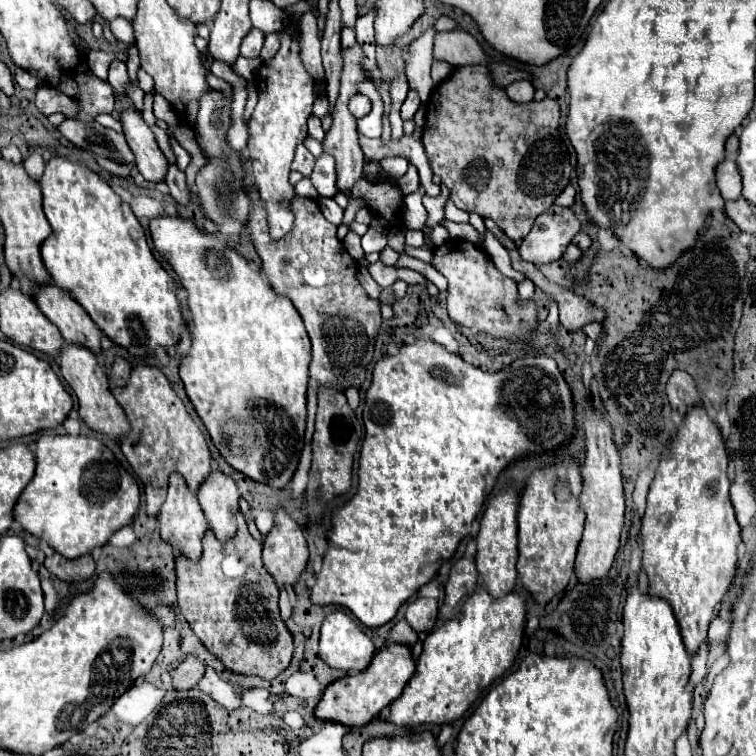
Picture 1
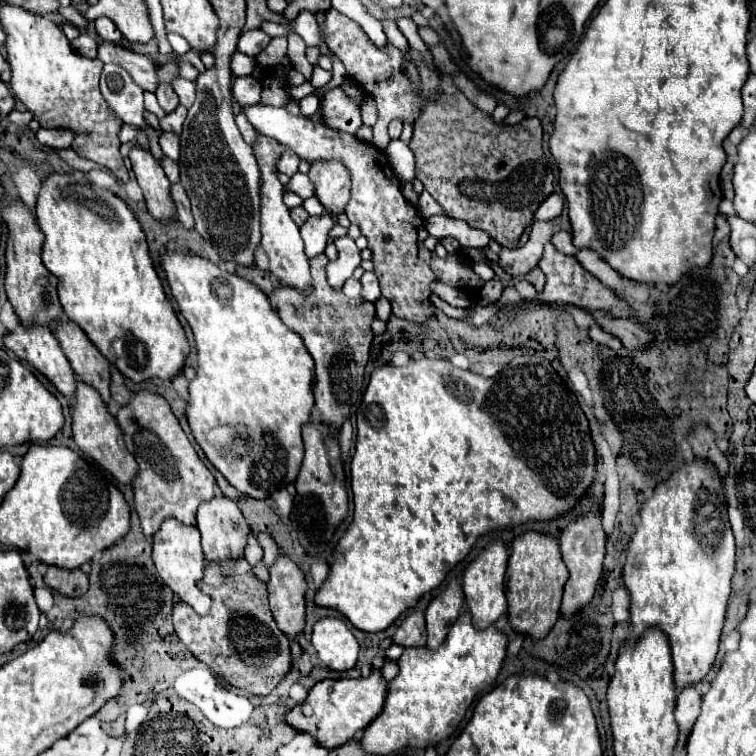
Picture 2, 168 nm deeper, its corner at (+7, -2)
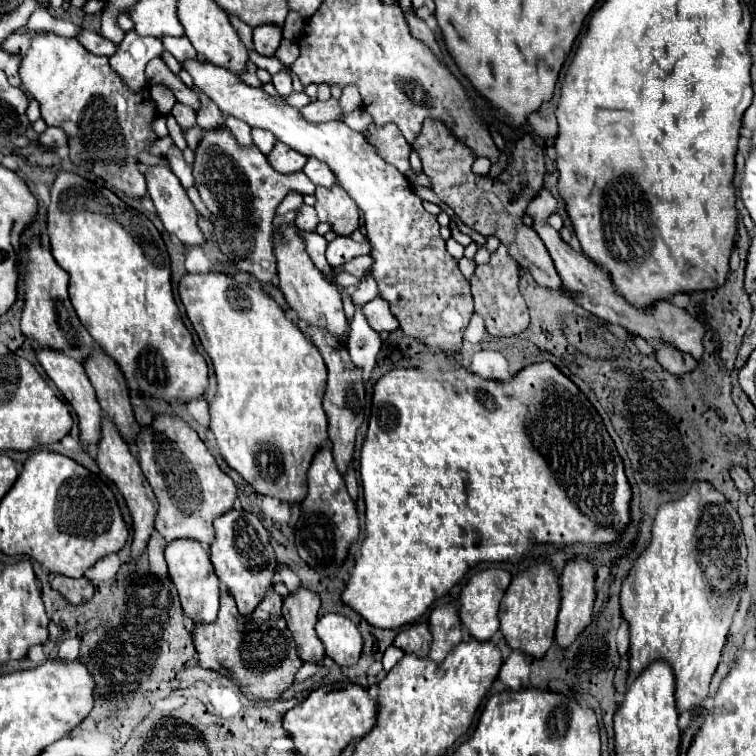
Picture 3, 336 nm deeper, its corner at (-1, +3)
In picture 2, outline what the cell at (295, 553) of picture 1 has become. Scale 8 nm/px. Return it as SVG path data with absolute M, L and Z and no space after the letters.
M278 553L274 565L270 567L270 579L266 583L270 611L278 627L288 635L296 637L304 631L304 593L306 579L302 569L286 555Z

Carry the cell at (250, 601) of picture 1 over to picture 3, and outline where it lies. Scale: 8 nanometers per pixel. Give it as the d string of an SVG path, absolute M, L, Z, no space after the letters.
M270 590L266 600L252 612L250 618L242 618L228 592L222 592L220 612L216 622L194 626L194 646L200 656L200 666L220 672L240 686L242 694L258 700L278 700L286 688L292 686L294 674L302 666L292 634L282 618L282 598Z

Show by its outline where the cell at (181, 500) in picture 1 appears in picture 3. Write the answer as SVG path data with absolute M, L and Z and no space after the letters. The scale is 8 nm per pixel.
M180 540L180 542L170 542L166 546L166 562L170 570L170 580L174 582L184 616L192 624L202 624L202 622L214 622L220 606L220 580L214 574L214 566L210 562L210 554L206 548L198 546L192 540Z

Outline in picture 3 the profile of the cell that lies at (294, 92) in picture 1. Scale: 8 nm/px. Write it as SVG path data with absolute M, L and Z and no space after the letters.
M284 224L280 226L288 244L286 246L276 246L274 254L278 260L278 278L280 278L280 290L288 302L288 306L298 314L302 322L308 326L318 326L340 338L340 342L346 342L346 332L348 332L348 320L342 310L342 298L336 286L332 286L328 280L324 280L322 272L312 264L310 256L306 254L304 240L298 236L294 224Z

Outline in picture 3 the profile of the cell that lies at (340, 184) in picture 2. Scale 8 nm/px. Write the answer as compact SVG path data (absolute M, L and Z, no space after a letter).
M336 184L334 188L316 188L316 212L320 222L328 222L336 236L350 236L358 230L358 208L354 200Z

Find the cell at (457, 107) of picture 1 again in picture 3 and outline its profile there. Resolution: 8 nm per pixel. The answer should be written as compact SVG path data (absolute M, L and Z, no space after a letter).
M436 120L424 122L422 132L412 142L412 150L420 156L424 174L430 178L436 196L444 200L466 226L474 228L482 236L498 236L498 240L508 248L508 254L512 254L512 258L522 268L526 268L540 286L568 294L540 236L536 236L530 226L522 224L526 206L530 198L542 188L542 178L544 178L544 152L530 136L524 136L522 140L516 142L512 150L514 156L512 162L496 180L478 178L472 174L470 166L476 160L472 150L468 150L462 142L458 142L442 122Z

